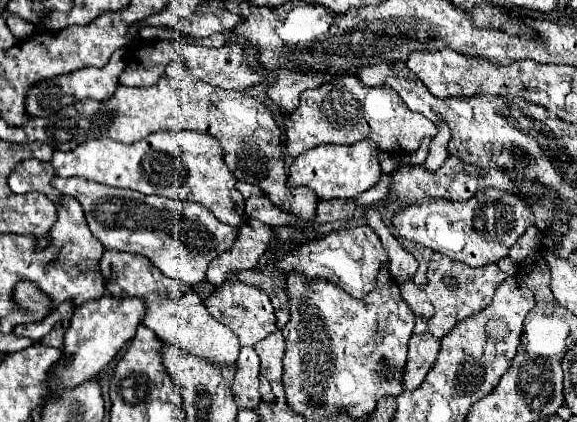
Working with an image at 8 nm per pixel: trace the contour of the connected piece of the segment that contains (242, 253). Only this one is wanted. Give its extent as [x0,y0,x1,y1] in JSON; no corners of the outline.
[207,220,271,284]

